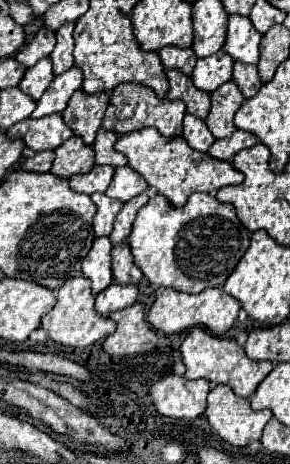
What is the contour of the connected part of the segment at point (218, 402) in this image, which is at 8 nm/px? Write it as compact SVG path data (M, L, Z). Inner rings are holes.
M217 385L207 397L207 421L211 429L229 445L247 447L261 439L263 427L273 417L271 411L253 411L247 399L239 399L229 385Z

